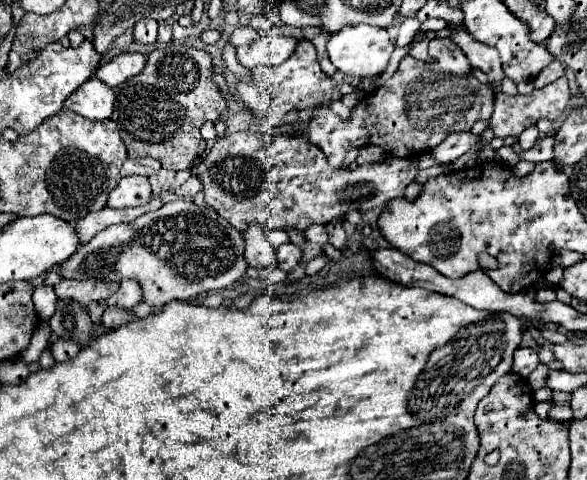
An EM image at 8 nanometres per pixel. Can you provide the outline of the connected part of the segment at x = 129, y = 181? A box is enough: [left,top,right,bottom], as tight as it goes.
[108,175,152,207]

